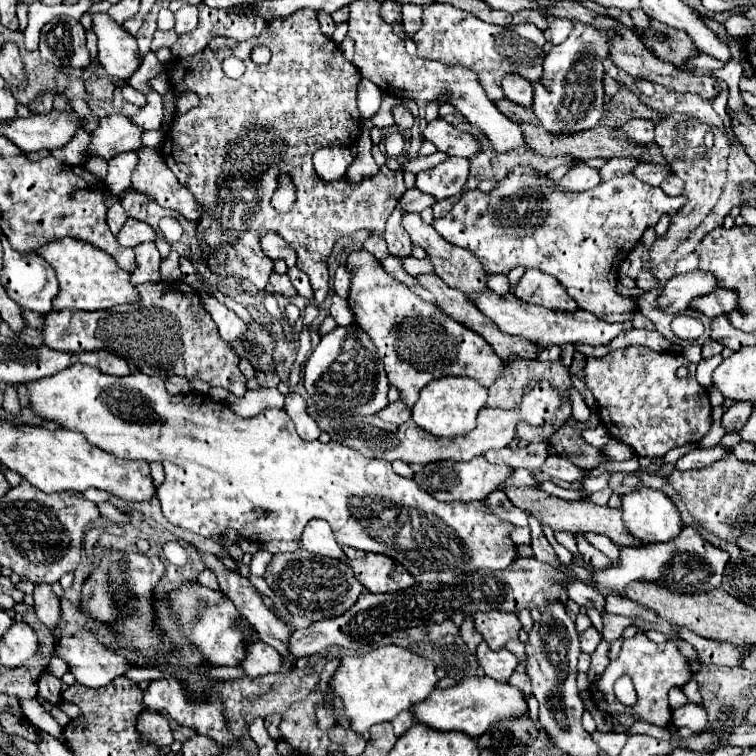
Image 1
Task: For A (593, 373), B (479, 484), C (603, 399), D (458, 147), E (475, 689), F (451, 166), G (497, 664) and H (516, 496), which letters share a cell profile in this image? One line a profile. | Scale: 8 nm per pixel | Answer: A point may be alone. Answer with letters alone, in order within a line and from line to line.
A C
B
D
E
F
G
H

